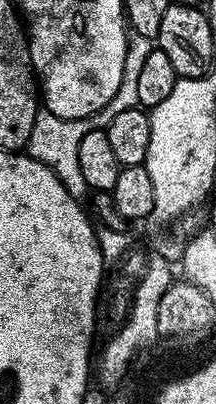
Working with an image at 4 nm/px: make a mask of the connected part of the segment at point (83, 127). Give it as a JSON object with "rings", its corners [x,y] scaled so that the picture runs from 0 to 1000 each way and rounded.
{"rings":[[[593,72],[583,84],[583,129],[574,171],[565,173],[560,210],[546,213],[542,233],[468,272],[394,295],[301,295],[245,282],[241,275],[190,267],[162,285],[148,322],[139,322],[120,384],[153,389],[162,399],[227,411],[236,421],[287,446],[287,455],[319,470],[324,485],[347,495],[389,498],[398,483],[417,483],[421,468],[394,441],[380,438],[375,406],[361,399],[361,374],[375,361],[375,344],[394,342],[435,319],[486,322],[528,287],[560,282],[574,272],[616,270],[644,262],[639,252],[639,196],[657,166],[718,121],[713,101],[676,94],[662,84]]]}

